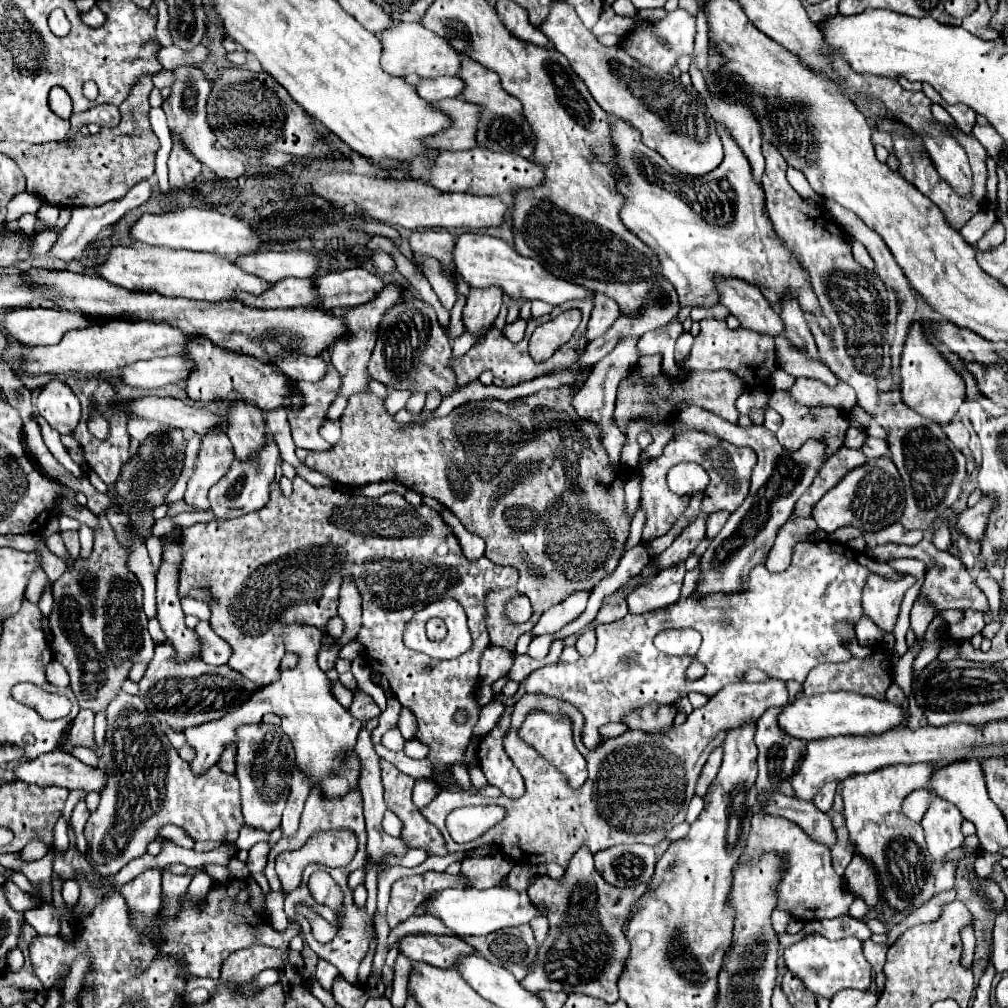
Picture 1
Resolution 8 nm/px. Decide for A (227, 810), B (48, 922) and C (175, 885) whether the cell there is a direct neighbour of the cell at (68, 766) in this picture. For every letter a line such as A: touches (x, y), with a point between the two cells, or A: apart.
A: touches (105, 778)
B: apart
C: apart

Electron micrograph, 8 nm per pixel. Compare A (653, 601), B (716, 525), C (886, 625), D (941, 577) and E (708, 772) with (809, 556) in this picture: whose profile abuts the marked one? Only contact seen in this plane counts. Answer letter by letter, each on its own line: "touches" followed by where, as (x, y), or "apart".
A: touches (653, 610)
B: apart
C: touches (866, 582)
D: touches (873, 557)
E: apart

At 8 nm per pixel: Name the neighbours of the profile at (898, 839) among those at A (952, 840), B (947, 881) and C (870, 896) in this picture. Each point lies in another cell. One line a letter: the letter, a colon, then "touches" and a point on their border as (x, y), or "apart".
A: touches (925, 841)
B: touches (934, 885)
C: touches (874, 872)

